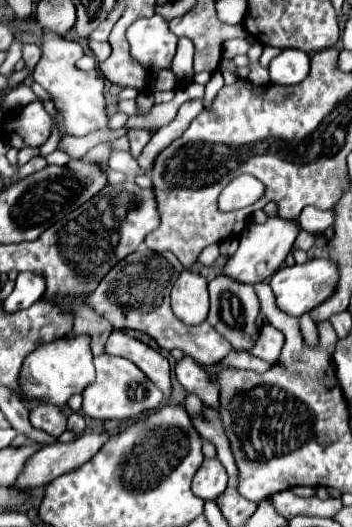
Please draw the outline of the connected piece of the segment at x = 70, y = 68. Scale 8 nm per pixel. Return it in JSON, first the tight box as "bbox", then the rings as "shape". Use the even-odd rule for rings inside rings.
{"bbox":[32,30,110,136],"shape":[[[44,30],[42,32],[42,58],[34,68],[32,78],[50,94],[50,100],[56,112],[62,116],[62,130],[64,136],[88,136],[96,130],[110,130],[108,128],[108,110],[104,98],[104,78],[100,70],[84,72],[76,68],[76,62],[84,56],[82,46],[68,38],[58,36],[56,32]]]}

